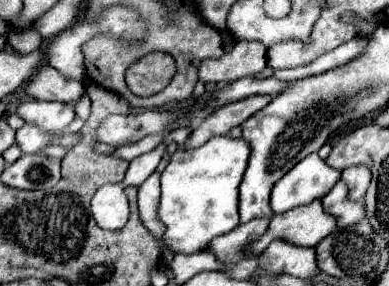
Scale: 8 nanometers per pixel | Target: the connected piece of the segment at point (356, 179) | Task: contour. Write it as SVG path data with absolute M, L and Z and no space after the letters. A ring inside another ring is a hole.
M353 165L345 171L341 171L341 179L349 185L349 197L353 201L361 201L365 197L367 187L369 187L371 175L365 165Z

